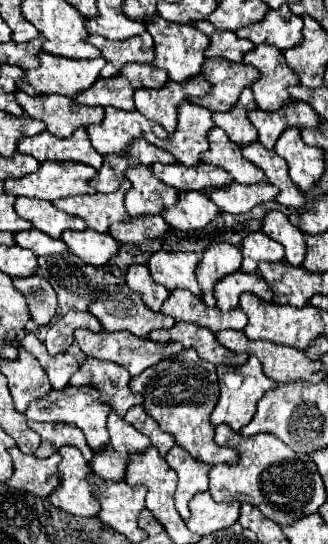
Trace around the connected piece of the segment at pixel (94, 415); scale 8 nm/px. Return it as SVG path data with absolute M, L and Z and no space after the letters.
M66 387L64 391L50 391L44 399L30 403L26 417L30 421L44 421L44 423L70 423L78 427L88 441L88 447L94 453L100 453L104 445L108 443L108 429L106 429L106 419L108 413L112 411L106 403L100 403L98 391L94 387Z

